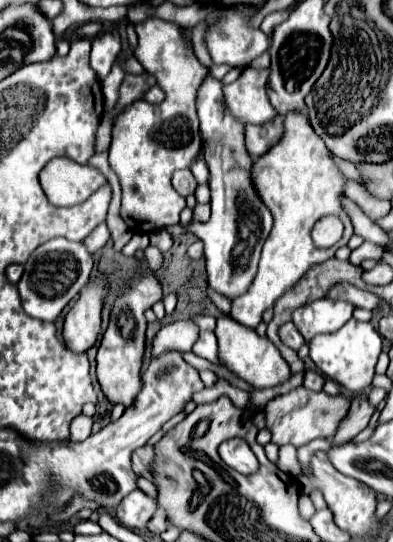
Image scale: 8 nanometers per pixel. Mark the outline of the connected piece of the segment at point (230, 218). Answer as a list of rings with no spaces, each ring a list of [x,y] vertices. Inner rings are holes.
[[[208,75],[198,91],[196,107],[200,117],[200,133],[204,139],[204,159],[210,169],[212,217],[204,225],[190,225],[188,231],[192,231],[204,243],[210,287],[232,299],[244,293],[256,275],[262,245],[272,229],[272,215],[252,183],[254,159],[246,149],[244,123],[236,121],[232,113],[228,113],[222,81]]]

